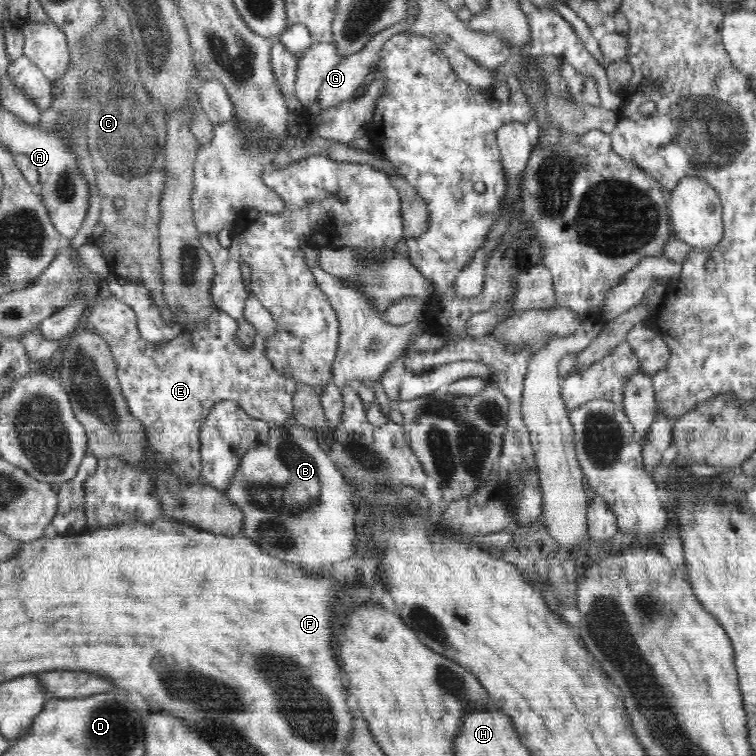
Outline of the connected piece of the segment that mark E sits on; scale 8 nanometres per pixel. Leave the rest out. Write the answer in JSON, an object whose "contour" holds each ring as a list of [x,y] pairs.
{"contour":[[[105,292],[94,306],[88,308],[82,322],[82,328],[91,328],[108,343],[128,410],[145,428],[147,450],[155,454],[159,462],[169,464],[169,470],[179,478],[180,482],[185,480],[187,484],[192,484],[202,480],[200,431],[204,419],[216,403],[232,401],[248,416],[281,426],[293,416],[294,392],[300,382],[280,376],[264,356],[264,343],[276,332],[274,317],[251,294],[245,301],[244,319],[256,329],[256,336],[248,348],[242,347],[236,341],[236,328],[238,328],[236,321],[231,321],[229,315],[220,310],[212,312],[206,323],[192,328],[191,331],[182,331],[176,338],[164,341],[164,344],[159,344],[159,341],[144,342],[136,325],[134,309]]]}

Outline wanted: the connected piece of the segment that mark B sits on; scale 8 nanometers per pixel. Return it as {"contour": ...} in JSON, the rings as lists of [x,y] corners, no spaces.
{"contour":[[[290,424],[283,429],[281,432],[272,430],[267,444],[244,454],[226,495],[244,513],[243,536],[252,539],[274,558],[293,562],[316,578],[313,574],[322,572],[326,566],[348,560],[356,554],[356,510],[341,470],[318,446],[316,430]]]}

